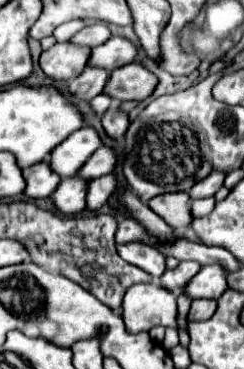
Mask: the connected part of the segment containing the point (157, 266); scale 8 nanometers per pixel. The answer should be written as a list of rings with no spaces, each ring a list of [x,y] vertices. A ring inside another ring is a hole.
[[[130,243],[130,245],[118,245],[118,253],[120,257],[130,265],[136,265],[140,269],[144,269],[146,273],[150,273],[154,279],[160,279],[160,275],[166,271],[166,261],[164,255],[158,253],[156,249],[150,249],[148,245],[138,245],[138,243]]]

